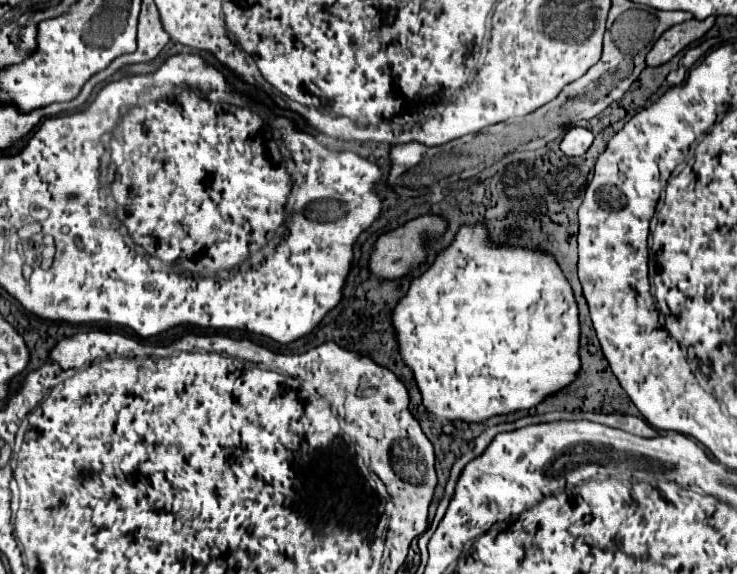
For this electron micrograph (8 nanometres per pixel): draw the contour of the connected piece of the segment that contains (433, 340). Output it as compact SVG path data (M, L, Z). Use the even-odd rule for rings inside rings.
M464 226L458 230L454 242L448 250L442 250L432 264L428 272L424 272L420 278L414 278L410 284L408 294L400 300L400 304L394 310L392 316L396 336L400 342L400 354L404 362L412 368L414 378L418 382L418 388L422 392L422 402L426 410L436 414L444 420L464 420L464 422L482 422L496 414L508 414L514 410L528 410L542 402L548 394L554 394L568 386L576 372L580 370L580 358L578 358L578 340L580 340L580 322L578 322L578 306L572 294L572 288L568 280L564 278L562 270L558 268L556 260L540 250L522 250L522 248L496 248L490 244L484 236L484 228L480 226Z

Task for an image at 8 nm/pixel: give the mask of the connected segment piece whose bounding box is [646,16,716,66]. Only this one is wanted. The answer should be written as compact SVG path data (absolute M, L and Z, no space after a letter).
M710 16L706 20L688 20L688 22L672 26L670 30L666 30L660 36L660 40L648 52L648 56L646 56L648 66L660 66L660 64L672 60L686 46L700 40L714 26L714 22L716 22L716 16Z

